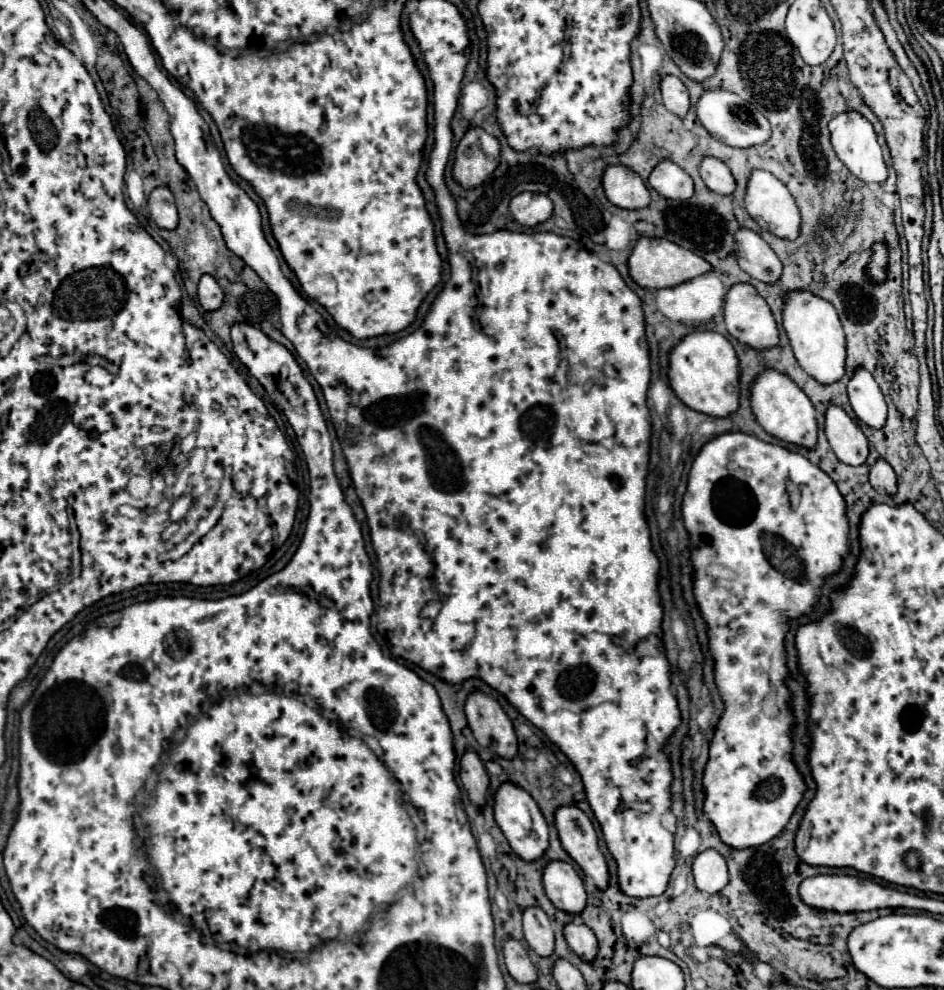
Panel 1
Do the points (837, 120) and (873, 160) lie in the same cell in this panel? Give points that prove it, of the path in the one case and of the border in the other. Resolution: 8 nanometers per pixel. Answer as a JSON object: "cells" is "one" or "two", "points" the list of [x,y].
{"cells":"one","points":[[843,132]]}

